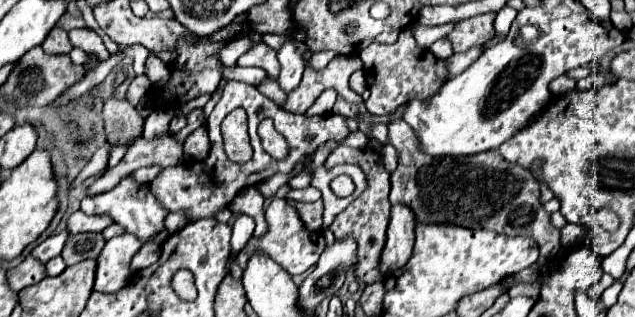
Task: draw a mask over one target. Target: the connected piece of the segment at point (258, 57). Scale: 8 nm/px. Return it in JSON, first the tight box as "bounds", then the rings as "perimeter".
{"bounds":[238,43,280,79],"perimeter":[[[254,43],[238,61],[238,67],[260,67],[266,71],[266,77],[278,79],[280,73],[280,63],[276,59],[276,49],[264,45],[264,43]]]}

